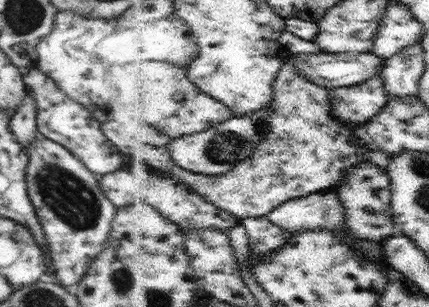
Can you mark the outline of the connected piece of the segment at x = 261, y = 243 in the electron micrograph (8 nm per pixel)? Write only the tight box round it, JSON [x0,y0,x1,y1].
[242,215,293,256]

